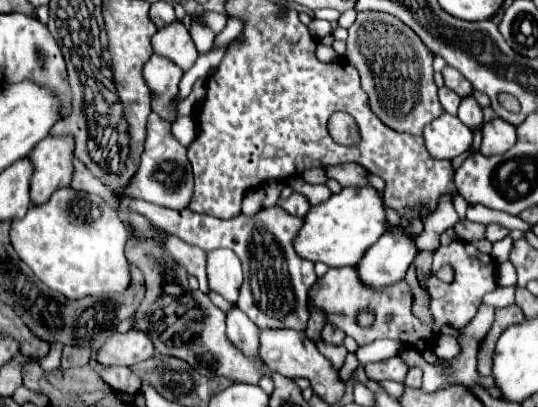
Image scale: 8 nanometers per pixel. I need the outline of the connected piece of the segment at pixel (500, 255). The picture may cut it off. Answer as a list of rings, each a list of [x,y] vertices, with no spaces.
[[[506,236],[502,240],[493,243],[490,255],[494,257],[496,263],[504,263],[504,261],[508,261],[510,251],[512,251],[513,242],[514,241],[510,236]]]

